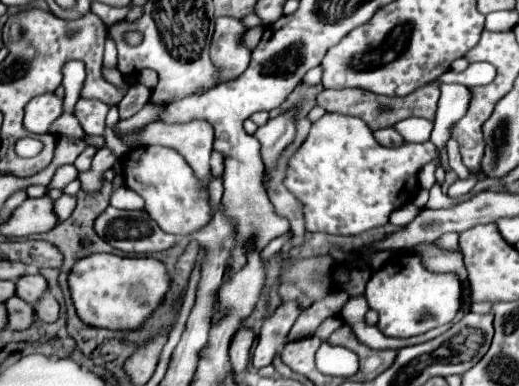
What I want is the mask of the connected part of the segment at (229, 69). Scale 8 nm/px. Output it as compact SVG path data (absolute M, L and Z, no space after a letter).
M218 17L210 43L210 61L218 67L218 85L222 81L236 79L250 63L250 51L238 43L238 37L246 31L240 19Z

